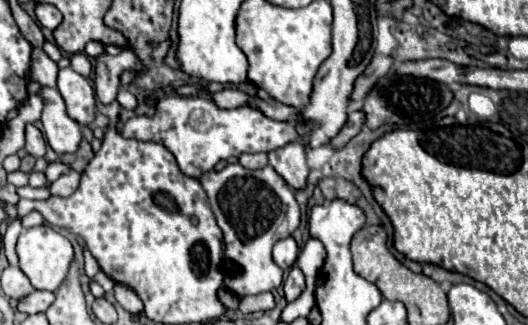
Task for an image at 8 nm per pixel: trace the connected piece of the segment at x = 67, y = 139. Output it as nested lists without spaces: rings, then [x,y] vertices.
[[[42,86],[38,94],[44,100],[42,126],[44,126],[48,146],[56,154],[76,152],[82,140],[82,130],[80,130],[80,124],[66,114],[66,104],[58,88]]]

